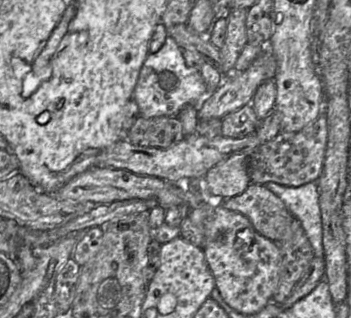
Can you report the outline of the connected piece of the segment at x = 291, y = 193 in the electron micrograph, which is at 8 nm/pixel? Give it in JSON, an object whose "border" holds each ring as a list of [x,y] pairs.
{"border":[[[267,182],[264,185],[285,204],[288,211],[301,223],[315,256],[324,258],[323,227],[317,184],[309,182],[299,187],[287,187]]]}

